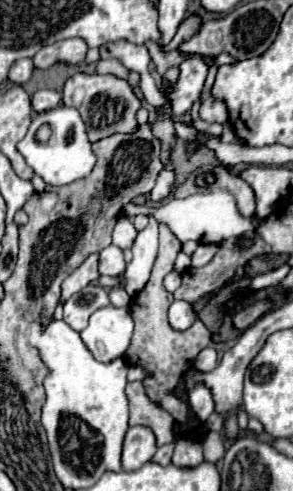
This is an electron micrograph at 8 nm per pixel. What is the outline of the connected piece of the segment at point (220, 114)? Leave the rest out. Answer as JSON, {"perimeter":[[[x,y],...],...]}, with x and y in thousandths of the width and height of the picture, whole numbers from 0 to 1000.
{"perimeter":[[[710,193],[710,198],[689,206],[683,238],[689,238],[696,246],[710,246],[710,251],[778,251],[771,210],[751,206],[751,202],[730,202],[724,193]]]}

